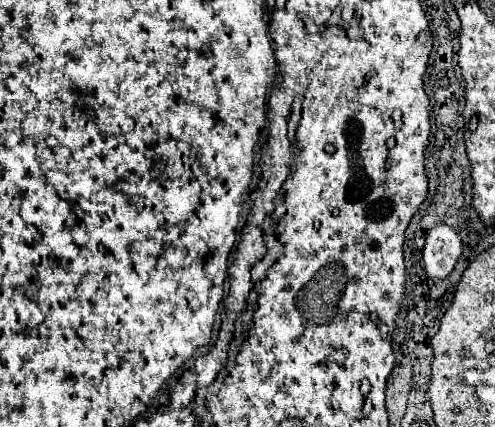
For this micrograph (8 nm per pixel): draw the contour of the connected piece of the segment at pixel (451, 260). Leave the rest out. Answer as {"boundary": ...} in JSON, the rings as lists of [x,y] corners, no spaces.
{"boundary":[[[439,224],[433,230],[429,230],[423,250],[423,264],[429,278],[445,280],[459,256],[461,256],[461,238],[451,226]]]}

